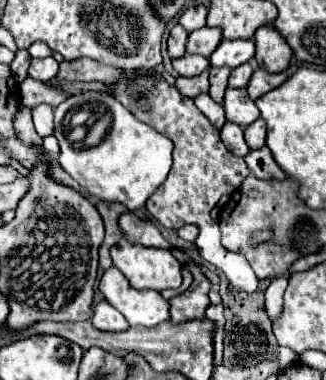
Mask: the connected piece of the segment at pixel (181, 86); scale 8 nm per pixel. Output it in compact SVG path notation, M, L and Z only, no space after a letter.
M209 68L203 74L193 76L193 78L177 78L175 88L183 96L189 96L189 98L195 98L201 92L207 92L209 90Z

